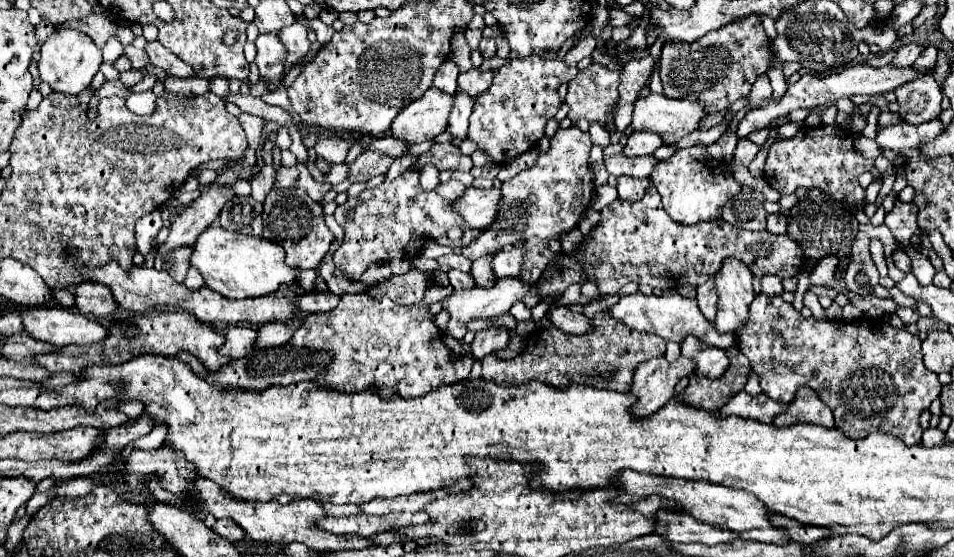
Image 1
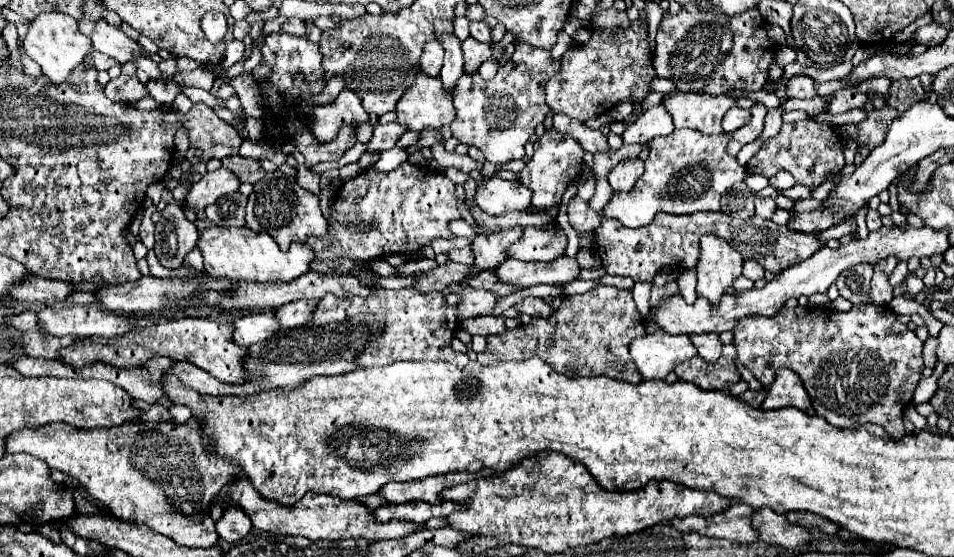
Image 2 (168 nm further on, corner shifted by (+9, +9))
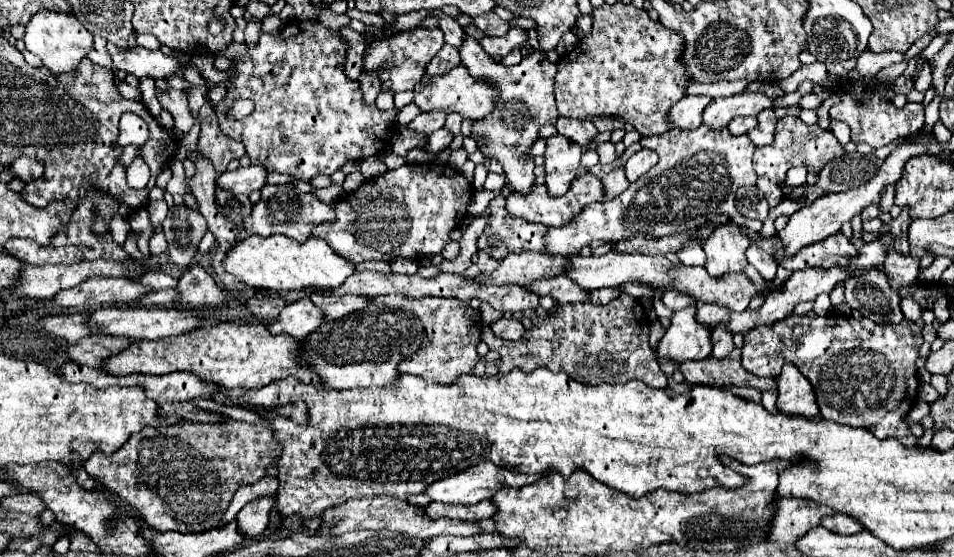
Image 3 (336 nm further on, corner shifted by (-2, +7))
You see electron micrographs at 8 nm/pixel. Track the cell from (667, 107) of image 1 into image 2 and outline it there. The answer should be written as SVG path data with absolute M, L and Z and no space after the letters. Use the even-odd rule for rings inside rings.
M673 93L673 97L663 101L663 105L671 113L677 129L689 127L703 135L719 135L724 132L721 119L736 105L736 98L729 93Z

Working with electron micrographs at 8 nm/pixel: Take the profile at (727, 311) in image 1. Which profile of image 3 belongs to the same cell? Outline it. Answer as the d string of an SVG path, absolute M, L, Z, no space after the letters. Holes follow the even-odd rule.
M734 223L718 227L704 243L706 271L712 277L722 277L726 273L742 273L748 265L748 247L750 239L746 239L746 235L742 235Z

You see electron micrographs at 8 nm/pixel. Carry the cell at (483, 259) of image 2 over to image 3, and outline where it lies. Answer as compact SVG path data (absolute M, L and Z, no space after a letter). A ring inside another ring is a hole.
M494 197L490 201L490 221L486 231L478 237L478 249L486 251L492 259L504 259L508 253L544 251L542 237L548 227L514 219L506 211L506 199Z

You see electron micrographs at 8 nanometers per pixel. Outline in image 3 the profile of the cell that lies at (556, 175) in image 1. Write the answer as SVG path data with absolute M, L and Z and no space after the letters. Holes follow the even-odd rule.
M554 135L546 139L546 187L550 197L562 197L570 183L578 175L586 175L586 167L582 167L580 159L584 155L584 147L578 147L574 141L564 135Z

